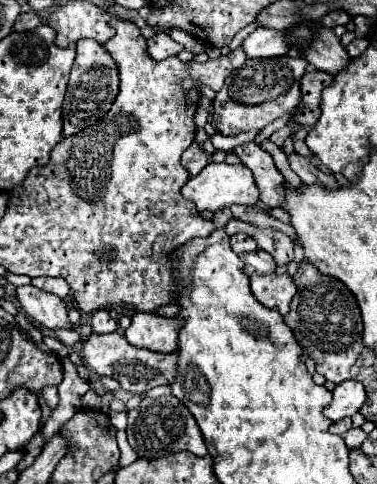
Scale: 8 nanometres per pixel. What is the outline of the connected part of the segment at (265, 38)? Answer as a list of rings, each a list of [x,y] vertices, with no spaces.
[[[257,27],[241,47],[247,57],[281,57],[289,51],[285,33],[267,27]]]

